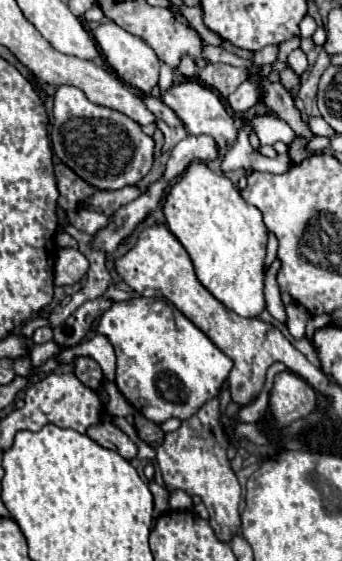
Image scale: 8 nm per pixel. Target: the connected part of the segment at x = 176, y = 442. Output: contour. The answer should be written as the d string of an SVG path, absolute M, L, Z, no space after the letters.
M208 400L192 418L184 420L182 426L164 436L164 442L156 450L156 462L160 466L168 492L184 490L200 496L210 512L210 524L222 542L228 542L232 534L240 532L240 484L226 458L228 438L220 422L220 400Z

